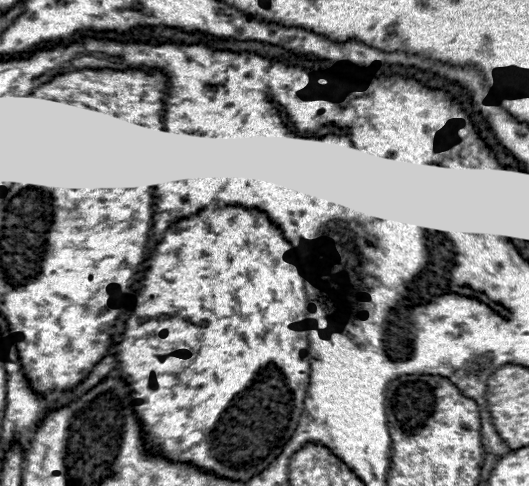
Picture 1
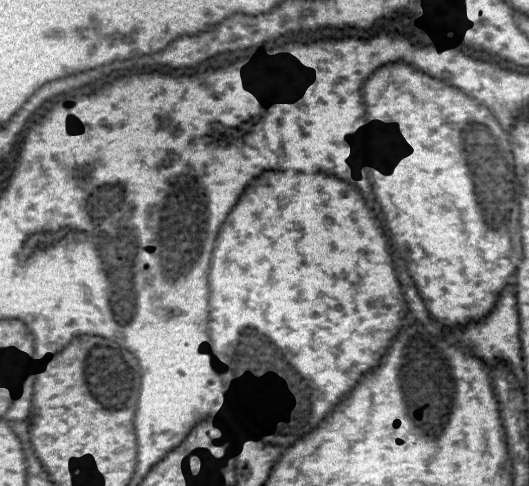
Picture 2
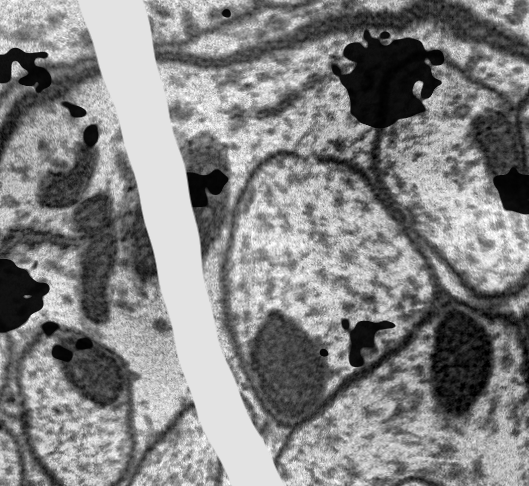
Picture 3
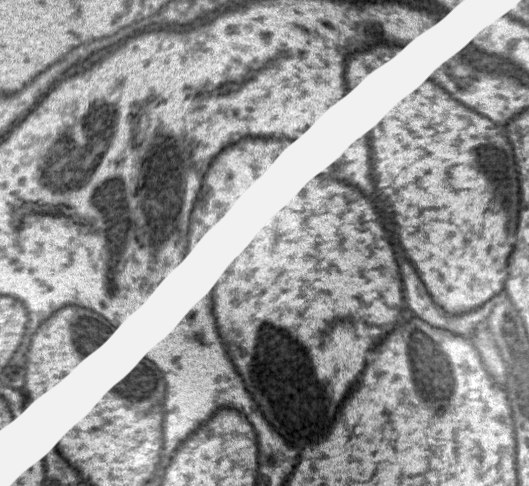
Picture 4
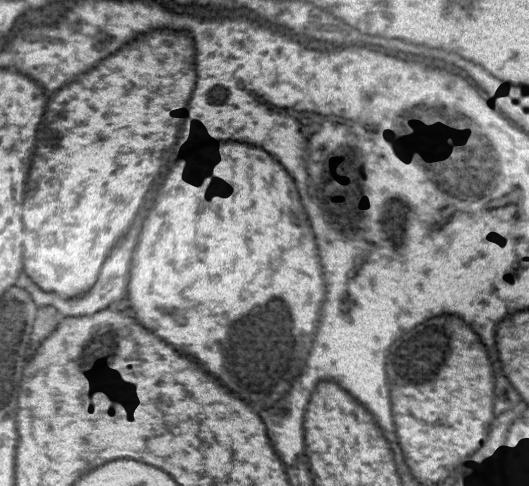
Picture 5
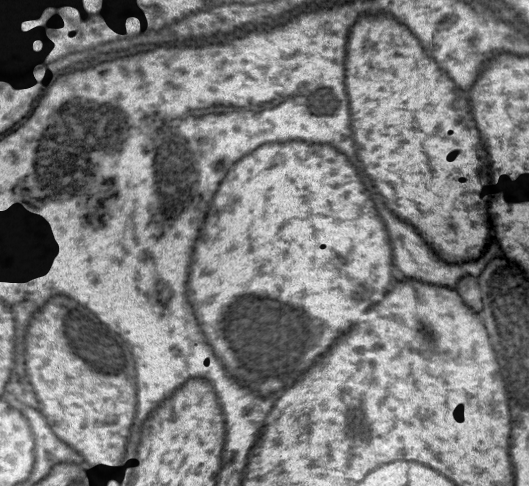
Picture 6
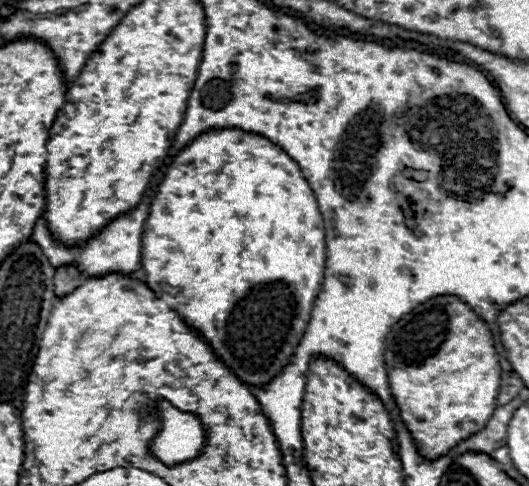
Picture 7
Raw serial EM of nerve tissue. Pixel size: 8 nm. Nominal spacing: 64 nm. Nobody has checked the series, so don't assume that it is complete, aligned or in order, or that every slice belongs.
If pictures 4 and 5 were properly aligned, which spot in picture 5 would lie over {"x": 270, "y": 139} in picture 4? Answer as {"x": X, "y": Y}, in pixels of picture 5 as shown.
{"x": 241, "y": 150}

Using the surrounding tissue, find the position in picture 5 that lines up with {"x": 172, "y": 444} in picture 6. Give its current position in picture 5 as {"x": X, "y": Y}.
{"x": 356, "y": 439}

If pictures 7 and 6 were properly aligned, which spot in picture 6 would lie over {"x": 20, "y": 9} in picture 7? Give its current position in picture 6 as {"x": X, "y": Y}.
{"x": 503, "y": 9}

